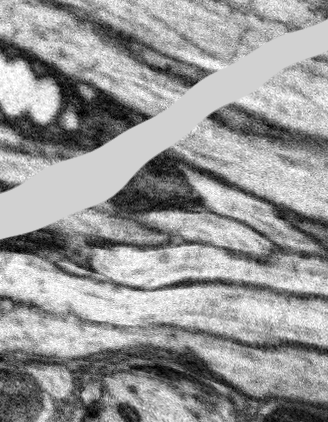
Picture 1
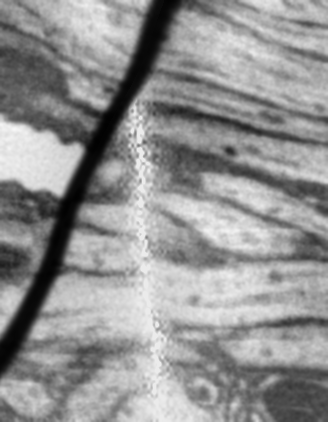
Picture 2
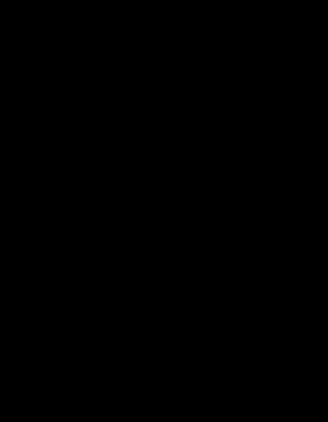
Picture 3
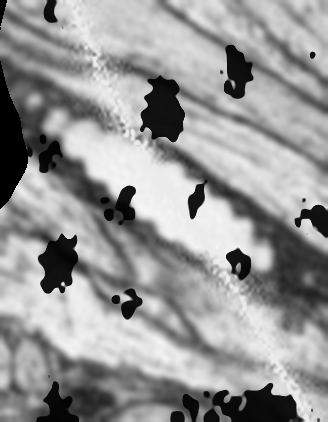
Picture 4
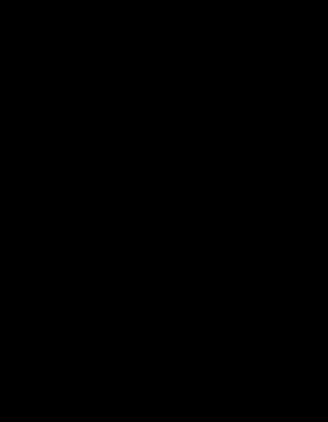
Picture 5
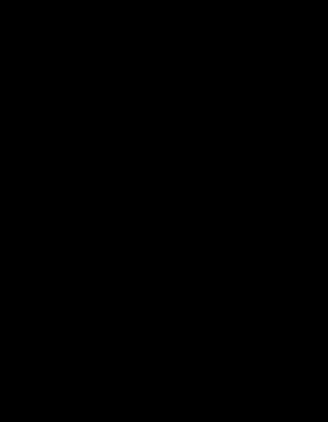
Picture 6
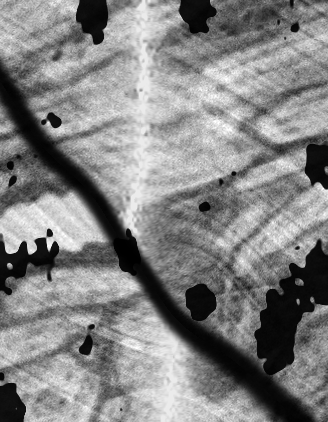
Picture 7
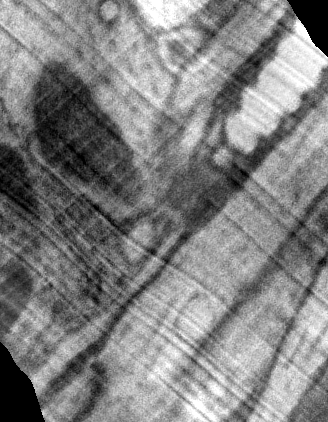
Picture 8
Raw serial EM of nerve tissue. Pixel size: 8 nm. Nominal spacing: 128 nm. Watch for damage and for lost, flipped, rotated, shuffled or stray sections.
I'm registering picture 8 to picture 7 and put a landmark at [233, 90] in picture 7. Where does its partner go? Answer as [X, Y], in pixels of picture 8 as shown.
[172, 387]

